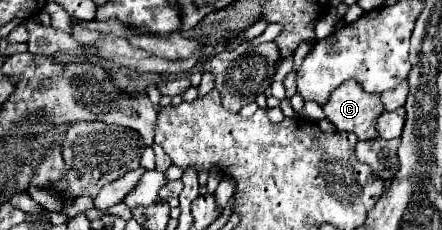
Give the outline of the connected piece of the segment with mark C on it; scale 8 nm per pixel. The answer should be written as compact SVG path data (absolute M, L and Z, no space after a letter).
M350 80L340 84L322 106L326 118L340 132L354 132L358 140L376 138L376 118L384 112L376 94L362 92L362 88Z

